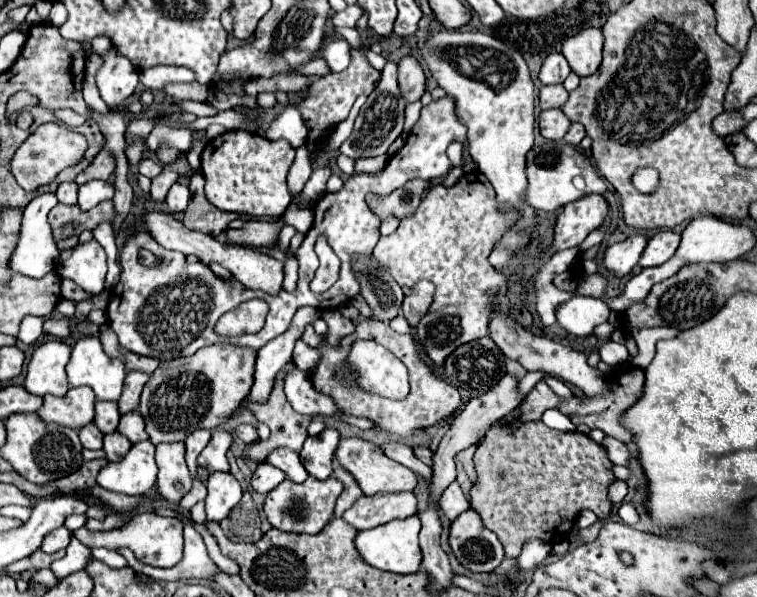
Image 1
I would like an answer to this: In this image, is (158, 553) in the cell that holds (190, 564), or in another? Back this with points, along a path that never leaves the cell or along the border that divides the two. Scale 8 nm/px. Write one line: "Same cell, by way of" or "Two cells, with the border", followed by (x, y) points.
Two cells, with the border (117, 550), (129, 548), (141, 563), (154, 568), (173, 568), (177, 563), (181, 562), (184, 555), (183, 519)

